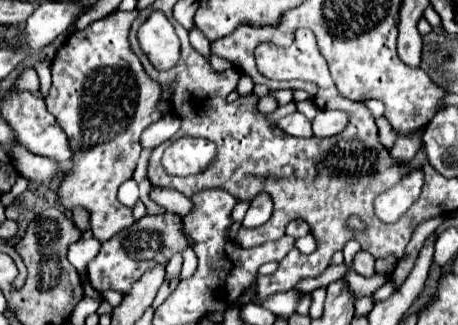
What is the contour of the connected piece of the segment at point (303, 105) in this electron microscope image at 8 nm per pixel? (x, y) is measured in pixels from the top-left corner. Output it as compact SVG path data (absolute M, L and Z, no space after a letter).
M312 100L298 102L296 106L298 106L298 112L302 112L310 122L312 122L312 120L316 118L316 114L320 112L320 110L318 110L318 106L316 106Z

